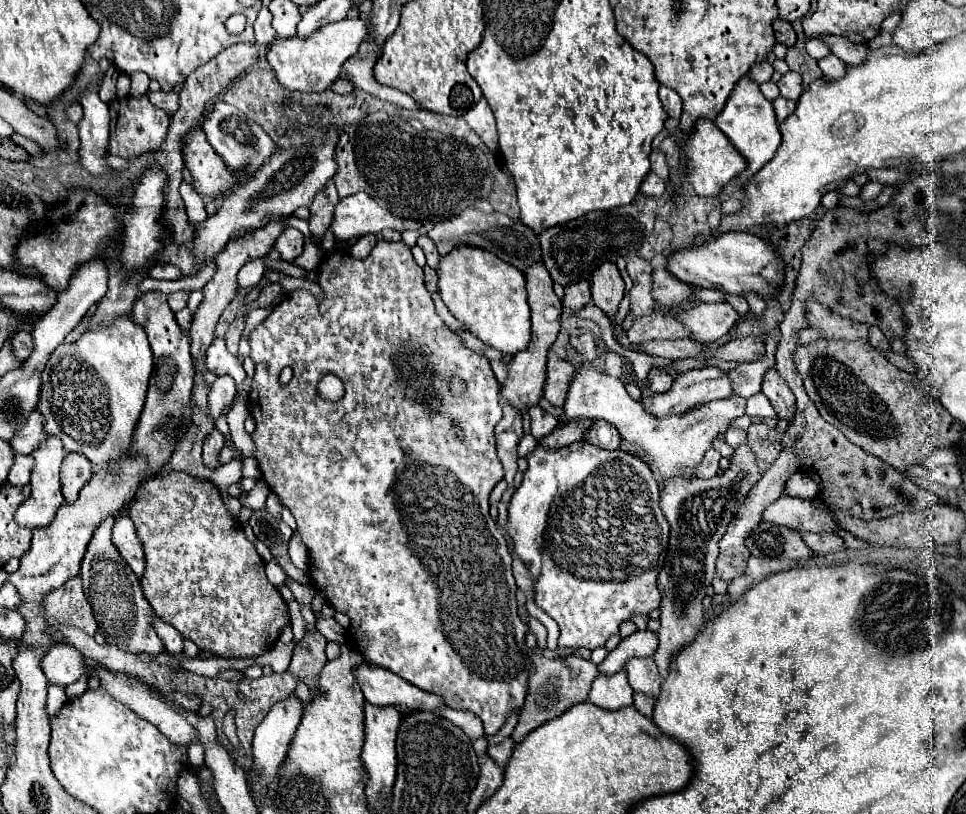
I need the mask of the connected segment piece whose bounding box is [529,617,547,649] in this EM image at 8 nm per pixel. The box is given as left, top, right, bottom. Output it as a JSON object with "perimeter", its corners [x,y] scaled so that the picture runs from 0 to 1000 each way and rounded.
{"perimeter":[[[548,760],[548,775],[556,783],[556,795],[564,797],[564,785],[566,785],[566,773],[556,763],[556,760]]]}

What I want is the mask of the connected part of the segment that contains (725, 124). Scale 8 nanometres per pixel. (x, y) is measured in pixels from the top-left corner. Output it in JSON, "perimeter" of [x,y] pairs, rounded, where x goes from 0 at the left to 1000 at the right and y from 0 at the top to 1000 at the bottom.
{"perimeter":[[[771,92],[759,109],[759,114],[755,117],[748,136],[740,144],[740,151],[744,158],[748,158],[748,163],[755,168],[755,173],[765,183],[765,188],[773,195],[773,208],[765,215],[767,225],[771,227],[773,220],[777,215],[782,215],[792,200],[796,200],[796,195],[800,195],[804,181],[808,178],[808,163],[806,163],[806,154],[802,146],[802,136],[798,124],[794,124],[786,109],[786,104],[782,100],[777,100],[775,92]]]}

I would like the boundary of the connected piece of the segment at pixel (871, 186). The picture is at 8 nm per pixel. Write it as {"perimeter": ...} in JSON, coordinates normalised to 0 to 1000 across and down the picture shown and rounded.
{"perimeter":[[[901,224],[892,230],[891,236],[889,237],[889,242],[900,243],[900,246],[906,244],[908,240],[913,235],[914,227],[909,224]]]}

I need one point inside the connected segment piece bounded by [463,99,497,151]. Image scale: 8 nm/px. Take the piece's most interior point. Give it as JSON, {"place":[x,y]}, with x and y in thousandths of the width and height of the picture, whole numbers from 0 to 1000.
{"place":[497,145]}

